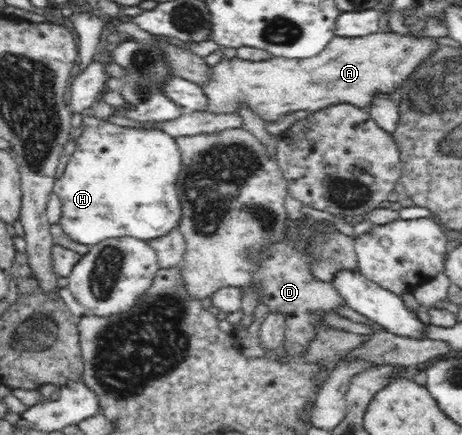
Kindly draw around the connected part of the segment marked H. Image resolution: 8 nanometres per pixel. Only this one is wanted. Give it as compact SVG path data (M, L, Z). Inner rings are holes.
M88 114L77 117L76 125L80 127L80 135L75 138L74 152L66 162L64 173L53 184L53 193L61 202L59 223L64 232L72 240L90 246L119 236L149 241L177 228L182 218L177 185L182 155L176 139L158 127L120 126L106 117Z

